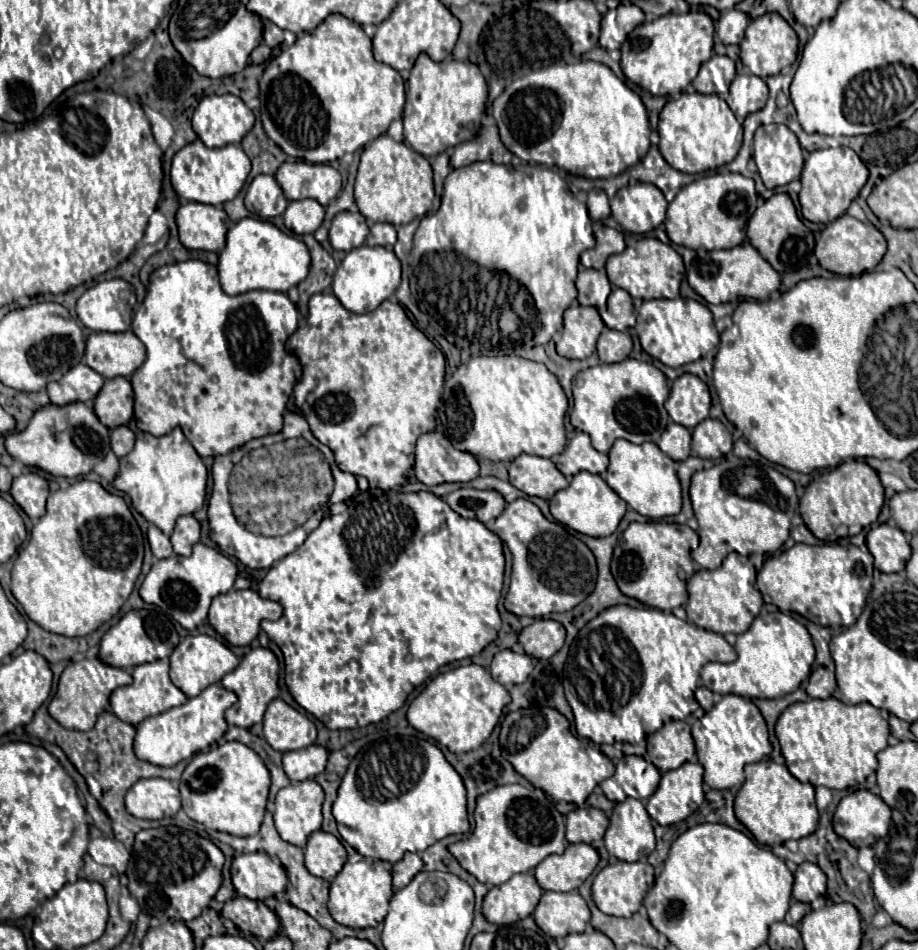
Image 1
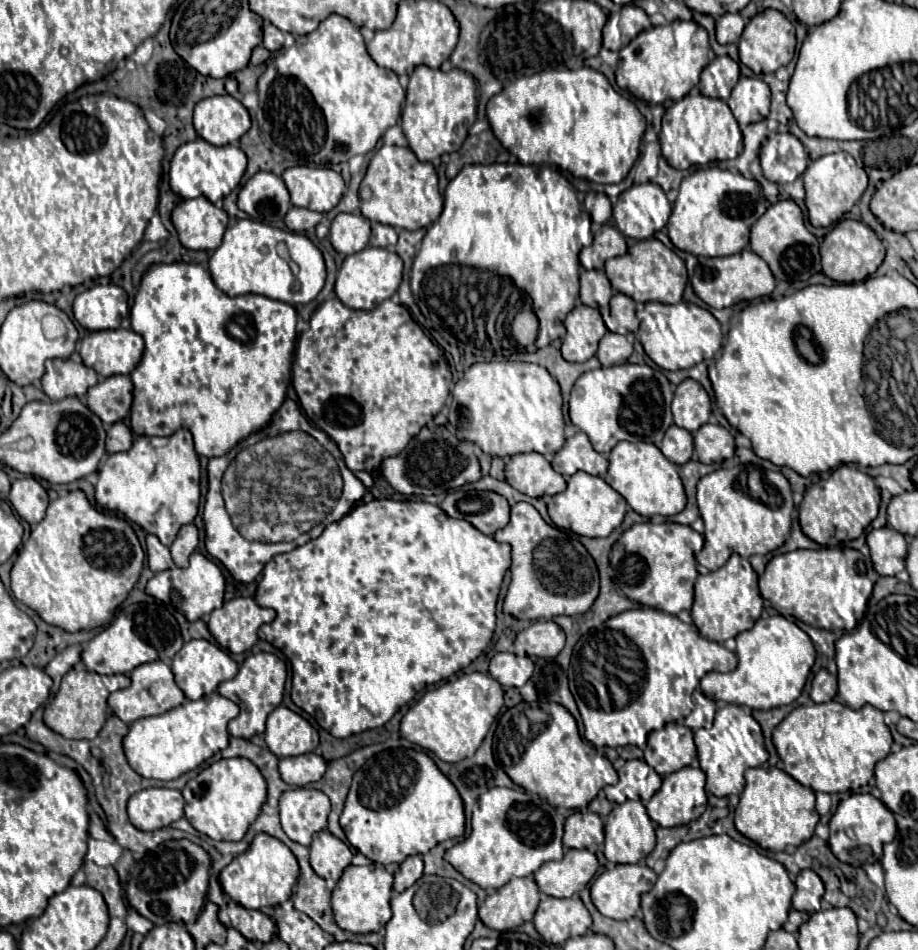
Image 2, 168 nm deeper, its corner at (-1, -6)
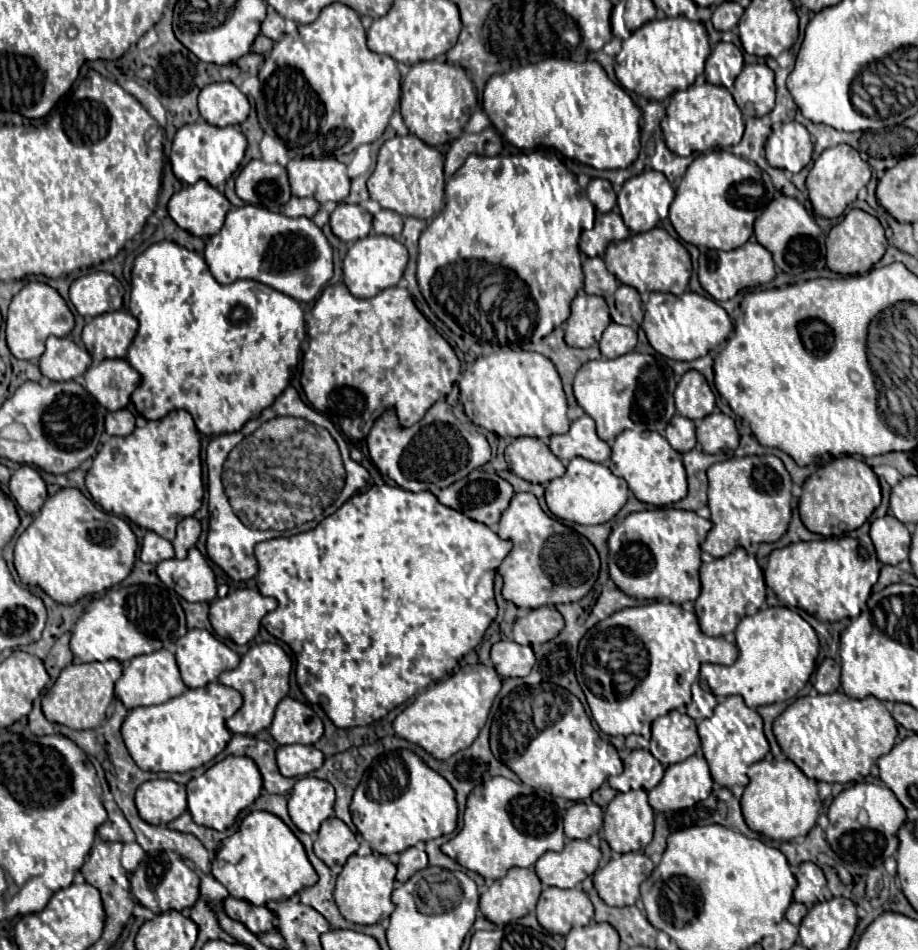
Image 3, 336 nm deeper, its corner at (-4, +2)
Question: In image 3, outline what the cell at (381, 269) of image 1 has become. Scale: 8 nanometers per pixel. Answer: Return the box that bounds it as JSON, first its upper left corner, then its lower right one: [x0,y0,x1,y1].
[344,236,408,298]

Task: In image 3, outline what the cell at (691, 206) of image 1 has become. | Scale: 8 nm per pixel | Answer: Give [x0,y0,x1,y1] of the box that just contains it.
[670,149,774,250]

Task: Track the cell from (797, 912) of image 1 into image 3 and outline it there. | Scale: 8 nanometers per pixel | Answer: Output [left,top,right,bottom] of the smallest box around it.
[786,902,808,926]

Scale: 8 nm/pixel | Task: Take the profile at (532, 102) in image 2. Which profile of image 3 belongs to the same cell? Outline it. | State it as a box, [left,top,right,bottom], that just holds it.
[484,58,640,170]

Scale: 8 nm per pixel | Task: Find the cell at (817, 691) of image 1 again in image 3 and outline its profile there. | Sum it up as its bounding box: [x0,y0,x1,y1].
[814,658,840,694]

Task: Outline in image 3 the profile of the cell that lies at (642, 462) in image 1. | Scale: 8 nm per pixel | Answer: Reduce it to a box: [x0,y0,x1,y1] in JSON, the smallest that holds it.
[608,430,686,506]

